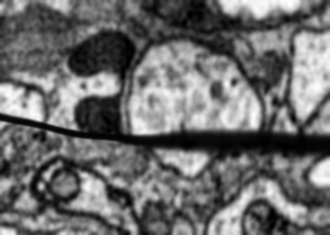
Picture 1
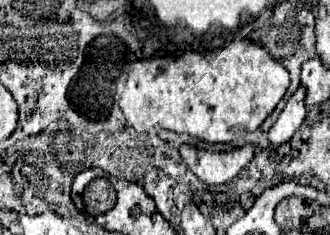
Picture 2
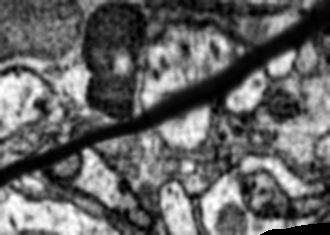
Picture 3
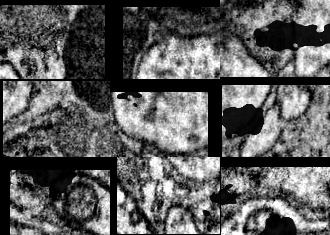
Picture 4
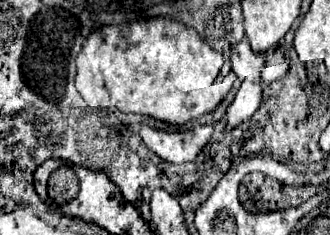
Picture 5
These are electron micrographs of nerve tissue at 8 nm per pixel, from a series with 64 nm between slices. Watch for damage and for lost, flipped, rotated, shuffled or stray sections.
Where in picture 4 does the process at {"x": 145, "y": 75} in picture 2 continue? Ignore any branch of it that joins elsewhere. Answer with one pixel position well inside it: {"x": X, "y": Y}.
{"x": 184, "y": 96}

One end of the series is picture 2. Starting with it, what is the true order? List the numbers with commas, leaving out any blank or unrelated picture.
2, 5, 4, 3, 1

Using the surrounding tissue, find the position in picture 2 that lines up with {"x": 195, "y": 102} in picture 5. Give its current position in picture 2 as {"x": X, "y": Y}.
{"x": 235, "y": 125}

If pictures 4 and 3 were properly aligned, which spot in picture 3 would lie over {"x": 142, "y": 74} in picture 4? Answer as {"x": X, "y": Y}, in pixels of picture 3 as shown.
{"x": 146, "y": 80}

